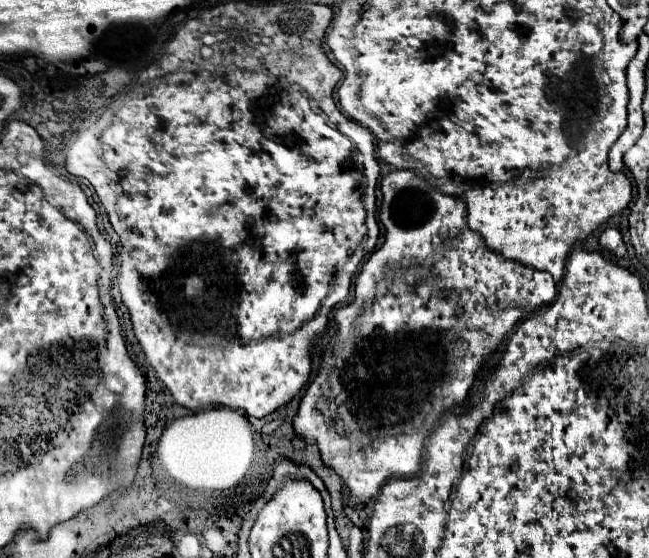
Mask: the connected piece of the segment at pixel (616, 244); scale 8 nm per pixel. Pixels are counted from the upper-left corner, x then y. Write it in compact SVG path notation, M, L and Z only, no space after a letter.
M615 227L605 229L605 231L601 233L599 245L601 245L601 249L607 249L607 251L611 251L611 253L617 255L617 257L623 257L623 255L625 255L623 237L621 237L621 233L619 233Z

